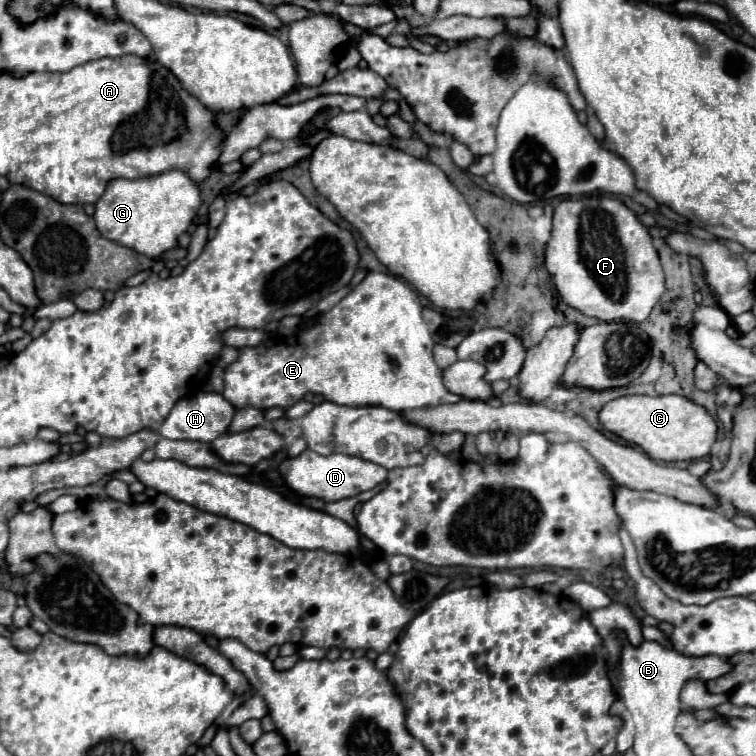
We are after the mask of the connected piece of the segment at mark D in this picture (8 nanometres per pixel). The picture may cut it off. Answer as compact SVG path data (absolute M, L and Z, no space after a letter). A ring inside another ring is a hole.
M304 450L298 458L292 460L284 460L278 466L278 472L282 474L284 482L288 484L290 490L294 490L300 496L314 496L314 498L322 498L326 502L334 502L334 500L342 500L342 498L350 498L356 496L360 492L368 492L374 486L382 484L388 476L388 470L362 460L362 458L354 458L348 454L330 454L330 456L320 456L312 450Z

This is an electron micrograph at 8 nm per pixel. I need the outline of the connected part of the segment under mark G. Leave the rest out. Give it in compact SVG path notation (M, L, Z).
M170 170L152 178L126 180L116 178L108 184L106 192L96 202L94 222L98 232L126 248L136 250L150 260L160 258L168 250L178 248L178 236L182 236L192 224L200 208L200 188L186 172Z

